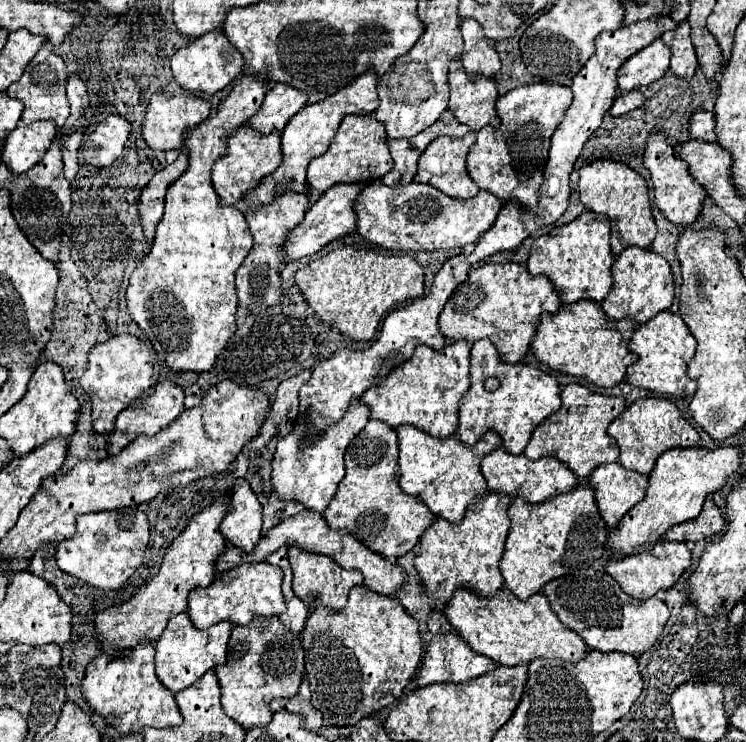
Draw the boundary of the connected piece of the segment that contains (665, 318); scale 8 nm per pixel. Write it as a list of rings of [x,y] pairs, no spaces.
[[[669,310],[659,312],[655,318],[641,324],[629,342],[631,352],[635,352],[639,360],[627,368],[627,382],[655,394],[667,394],[679,398],[693,396],[697,384],[687,376],[687,362],[693,358],[695,346],[697,342],[679,314],[673,314]]]

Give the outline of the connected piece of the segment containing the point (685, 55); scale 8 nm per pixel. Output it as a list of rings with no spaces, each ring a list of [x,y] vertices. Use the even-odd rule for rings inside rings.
[[[683,20],[677,30],[669,30],[661,36],[663,44],[671,48],[671,72],[679,78],[691,78],[695,74],[697,56],[689,38],[689,24]]]

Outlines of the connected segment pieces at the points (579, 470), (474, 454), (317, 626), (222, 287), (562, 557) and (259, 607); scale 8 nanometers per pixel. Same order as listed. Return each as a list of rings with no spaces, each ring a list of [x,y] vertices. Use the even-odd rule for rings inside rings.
[[[567,384],[561,390],[561,408],[555,414],[547,416],[533,430],[531,440],[523,454],[529,460],[539,460],[543,456],[559,458],[559,462],[563,462],[579,478],[587,478],[599,464],[617,460],[619,446],[607,434],[607,428],[623,410],[625,410],[623,398],[593,394],[581,384]]]
[[[399,426],[399,484],[409,496],[419,498],[435,516],[449,522],[461,522],[467,508],[487,494],[487,482],[481,474],[481,460],[491,450],[501,448],[501,438],[487,432],[477,444],[465,446],[457,436],[433,438],[415,426]]]
[[[365,586],[351,588],[347,606],[337,614],[331,614],[329,610],[325,612],[325,608],[313,610],[301,632],[301,644],[305,650],[305,670],[311,688],[311,704],[323,714],[327,726],[355,726],[361,718],[389,706],[401,696],[403,688],[415,676],[423,656],[423,642],[415,618],[405,612],[399,600],[375,594]]]
[[[243,76],[221,102],[217,114],[193,128],[183,142],[189,152],[189,168],[167,190],[165,214],[157,226],[149,256],[135,268],[127,286],[131,318],[147,334],[157,354],[165,356],[171,370],[205,372],[235,334],[237,290],[235,270],[251,250],[253,238],[245,216],[235,206],[221,206],[211,184],[215,160],[227,154],[227,138],[259,110],[267,94],[267,82],[259,76]]]
[[[579,482],[579,488],[569,494],[561,494],[543,504],[529,504],[521,498],[513,498],[509,506],[511,528],[501,558],[501,574],[505,586],[519,598],[527,600],[543,586],[559,576],[567,576],[581,568],[593,566],[605,558],[607,526],[599,516],[595,504],[595,492],[587,482]]]
[[[267,562],[241,564],[225,572],[225,576],[217,576],[211,586],[197,588],[189,594],[189,618],[197,630],[205,630],[223,620],[243,626],[253,616],[279,616],[285,608],[285,600],[281,594],[281,578],[283,572],[279,566]]]

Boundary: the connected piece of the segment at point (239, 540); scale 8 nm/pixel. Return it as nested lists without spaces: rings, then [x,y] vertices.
[[[237,480],[221,522],[221,534],[229,544],[251,552],[261,538],[261,524],[261,504],[255,492],[247,480]]]

